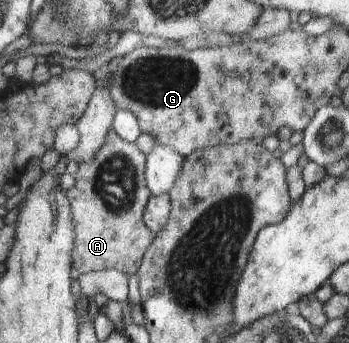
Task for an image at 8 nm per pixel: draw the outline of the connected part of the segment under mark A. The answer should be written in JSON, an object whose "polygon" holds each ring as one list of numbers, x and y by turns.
{"polygon":[[114,130,106,134,104,145,88,163,78,164,78,171,73,175,73,188,65,191,71,200,72,217,75,224,75,251,72,256,80,274,100,270,117,269,126,277,138,273,147,249,155,238,143,220,151,190,147,188,145,165,147,157,134,142,124,141]]}

